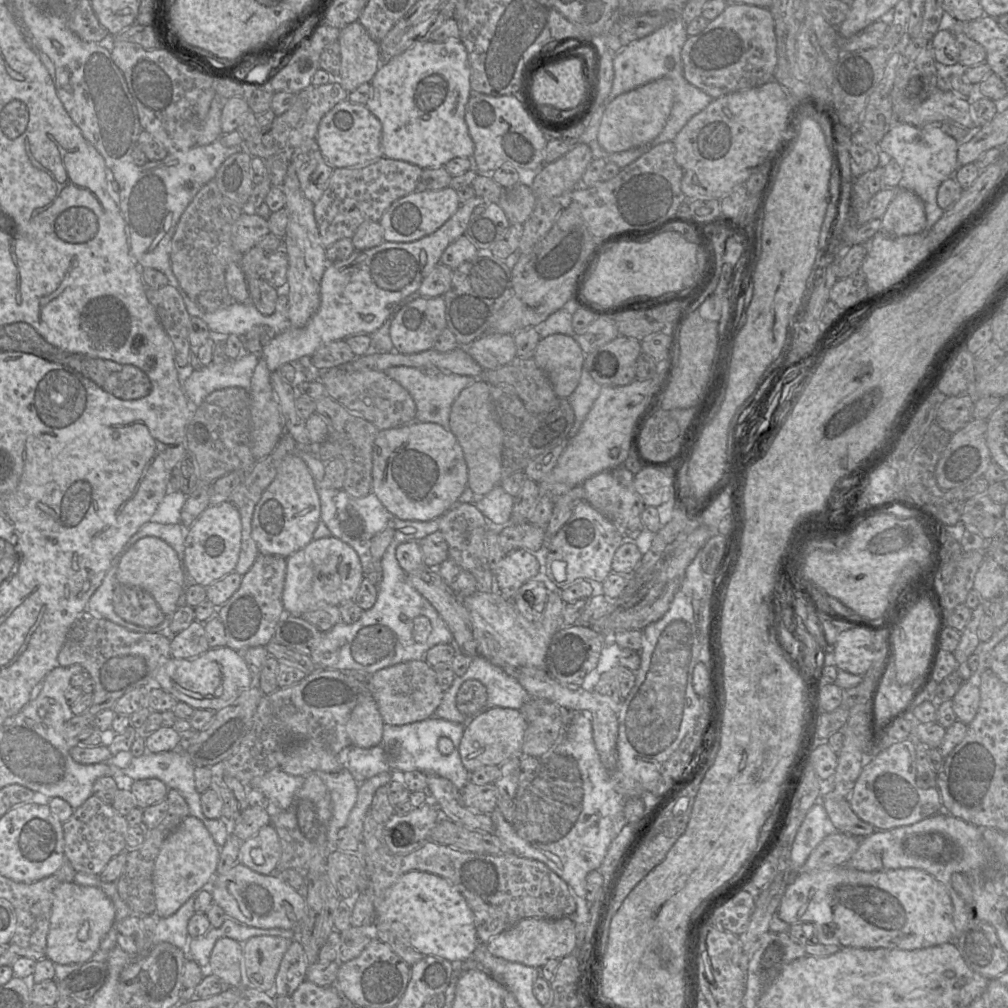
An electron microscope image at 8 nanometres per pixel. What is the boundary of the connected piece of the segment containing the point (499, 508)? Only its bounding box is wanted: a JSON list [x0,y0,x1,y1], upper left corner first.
[474,485,514,525]

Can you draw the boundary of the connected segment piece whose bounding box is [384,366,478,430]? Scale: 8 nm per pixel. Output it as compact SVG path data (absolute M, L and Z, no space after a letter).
M406 366L390 367L384 372L410 393L416 405L415 420L417 422L436 423L446 430L450 430L449 420L453 402L464 388L472 385L478 379L472 376L461 376L453 373L429 376L421 369Z

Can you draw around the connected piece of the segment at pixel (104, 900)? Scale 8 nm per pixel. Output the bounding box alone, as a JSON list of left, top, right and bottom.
[46,882,115,964]

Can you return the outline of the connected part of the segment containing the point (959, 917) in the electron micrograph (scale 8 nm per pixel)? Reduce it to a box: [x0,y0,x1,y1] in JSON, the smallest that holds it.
[844,811,990,939]

